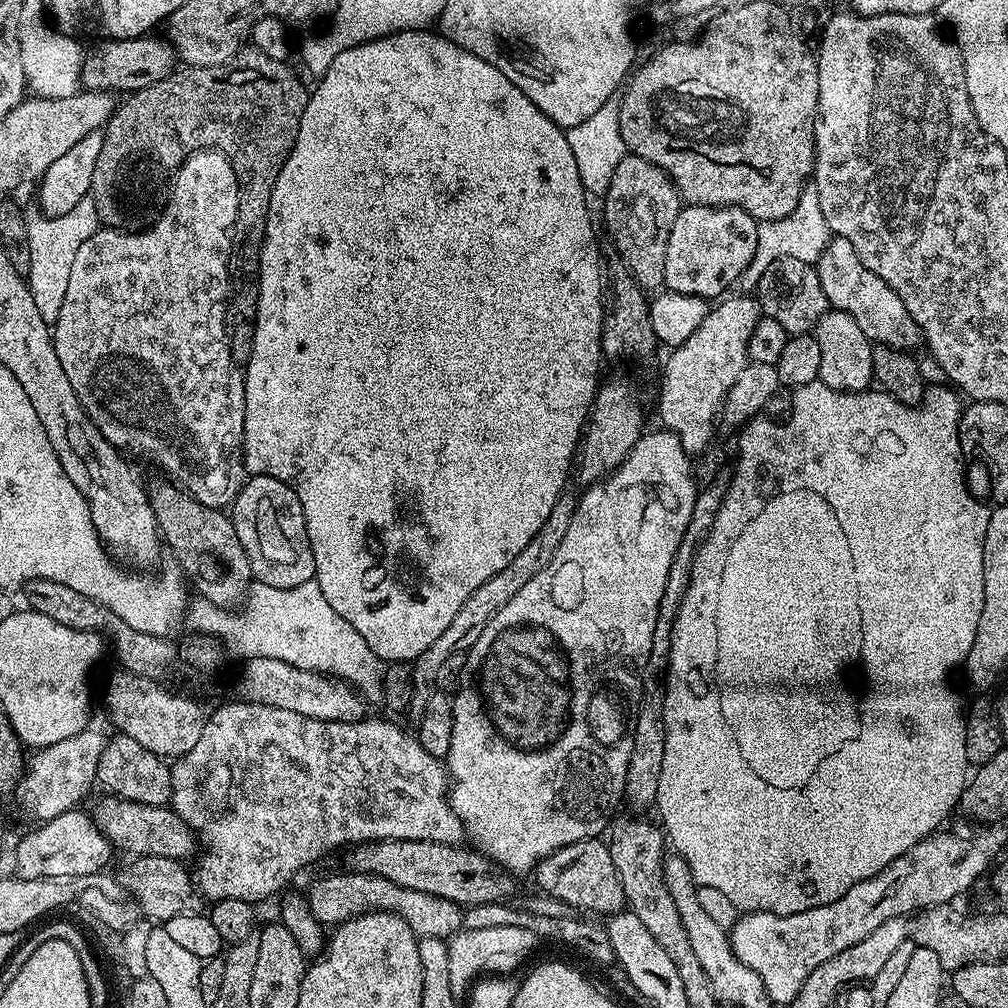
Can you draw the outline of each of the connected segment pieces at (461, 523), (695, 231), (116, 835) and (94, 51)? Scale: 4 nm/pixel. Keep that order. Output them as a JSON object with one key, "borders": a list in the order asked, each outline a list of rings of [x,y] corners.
{"borders":[[[[411,28],[405,32],[392,32],[389,36],[380,36],[350,50],[342,50],[342,54],[330,62],[330,70],[326,70],[326,74],[315,81],[316,89],[311,89],[302,122],[298,126],[298,138],[278,174],[278,182],[274,182],[274,194],[270,194],[268,221],[260,247],[260,293],[256,307],[254,346],[243,369],[246,416],[242,463],[251,475],[278,478],[291,486],[294,494],[298,494],[298,502],[302,502],[302,514],[306,518],[310,550],[314,554],[314,578],[322,595],[326,597],[326,602],[330,602],[330,606],[334,606],[337,614],[342,614],[342,618],[346,618],[346,622],[350,622],[350,626],[362,634],[366,646],[370,646],[370,650],[374,650],[374,654],[378,654],[378,658],[385,662],[416,660],[450,626],[466,598],[470,598],[470,594],[474,594],[474,590],[478,590],[486,578],[494,578],[498,570],[506,570],[506,566],[514,562],[514,554],[522,554],[530,538],[538,534],[542,522],[550,518],[554,502],[558,502],[560,495],[566,491],[567,484],[564,483],[568,480],[568,471],[571,468],[573,471],[596,389],[602,383],[600,335],[604,317],[604,289],[600,280],[600,252],[596,249],[596,232],[592,229],[592,216],[588,213],[589,197],[582,186],[582,178],[578,178],[578,162],[574,162],[574,153],[570,150],[565,129],[546,118],[546,114],[542,114],[542,110],[538,110],[538,106],[534,106],[534,102],[530,102],[530,98],[526,98],[526,94],[522,94],[522,90],[518,90],[518,86],[514,86],[506,74],[502,74],[502,70],[470,54],[470,50],[458,46],[439,31],[432,31],[436,30]]],[[[689,204],[681,207],[678,218],[674,218],[674,226],[670,226],[670,242],[666,242],[663,287],[669,292],[701,296],[706,301],[723,297],[731,289],[728,287],[735,285],[750,266],[758,230],[757,220],[738,206],[723,204],[715,208]]],[[[104,794],[101,797],[96,804],[94,819],[113,849],[120,851],[121,848],[124,852],[132,852],[133,857],[157,856],[181,862],[187,861],[186,858],[192,851],[193,853],[197,851],[197,837],[171,807],[139,804],[111,794]]],[[[145,34],[121,40],[101,39],[100,44],[90,47],[84,53],[81,89],[89,92],[110,92],[113,94],[131,94],[154,82],[162,82],[178,64],[178,57],[167,39],[156,37],[156,34]]]]}

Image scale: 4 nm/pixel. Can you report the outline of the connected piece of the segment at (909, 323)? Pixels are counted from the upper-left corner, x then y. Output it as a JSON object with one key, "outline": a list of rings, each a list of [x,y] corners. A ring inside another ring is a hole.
{"outline":[[[832,236],[814,267],[829,305],[850,314],[850,318],[858,322],[862,334],[866,334],[873,345],[885,344],[901,350],[916,350],[912,348],[921,347],[920,328],[914,318],[910,318],[906,306],[902,306],[902,298],[898,298],[898,294],[894,294],[894,290],[890,290],[890,286],[886,286],[886,282],[882,282],[878,274],[866,270],[862,258],[858,258],[858,250],[854,250],[854,246],[846,242],[846,238]]]}

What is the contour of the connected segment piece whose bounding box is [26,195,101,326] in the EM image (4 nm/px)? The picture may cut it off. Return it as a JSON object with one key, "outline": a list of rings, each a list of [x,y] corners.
{"outline":[[[91,195],[82,198],[78,206],[59,216],[33,215],[28,222],[28,245],[30,246],[30,266],[26,273],[26,283],[38,314],[50,326],[56,323],[58,310],[62,310],[62,298],[66,298],[66,285],[70,283],[70,265],[82,247],[82,242],[90,238],[101,227],[100,215]]]}

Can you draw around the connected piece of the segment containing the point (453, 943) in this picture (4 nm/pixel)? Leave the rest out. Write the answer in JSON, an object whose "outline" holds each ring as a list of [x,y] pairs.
{"outline":[[[493,926],[489,929],[464,928],[448,940],[450,954],[450,986],[464,994],[485,974],[512,974],[538,944],[538,937],[519,926]]]}

